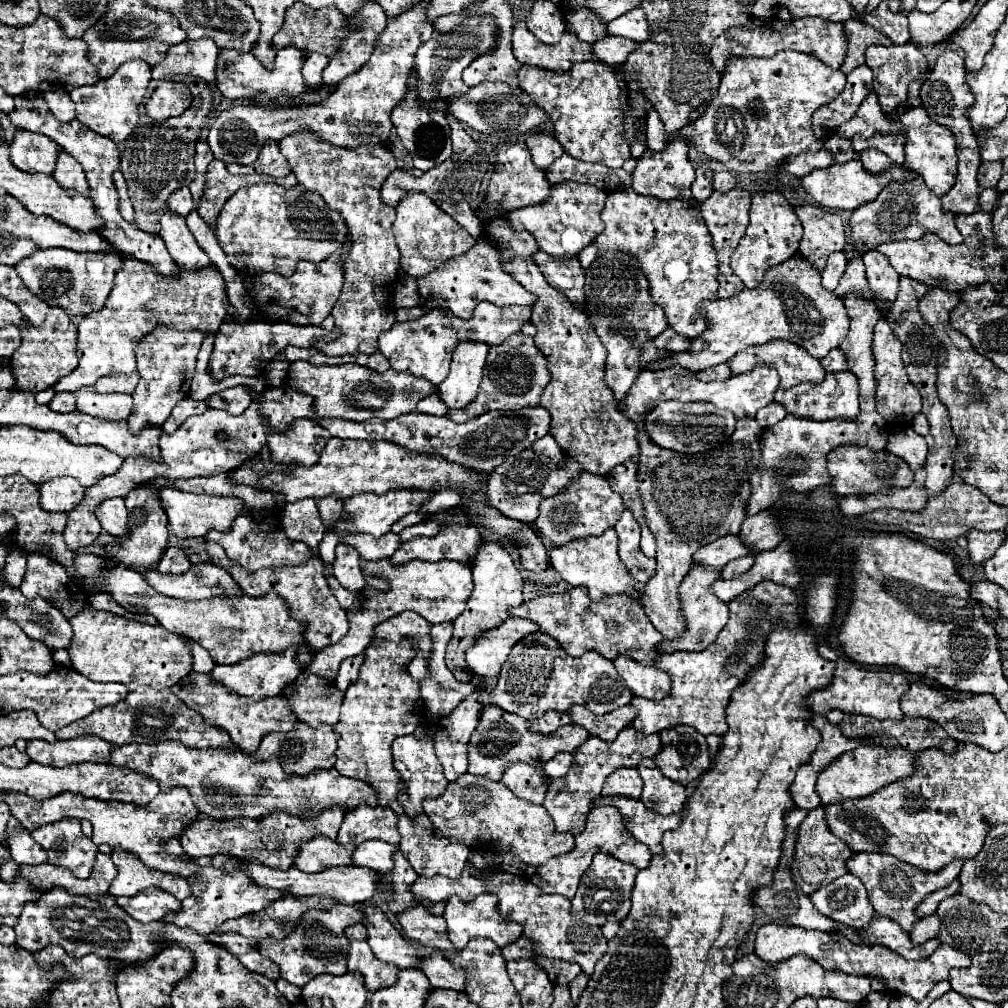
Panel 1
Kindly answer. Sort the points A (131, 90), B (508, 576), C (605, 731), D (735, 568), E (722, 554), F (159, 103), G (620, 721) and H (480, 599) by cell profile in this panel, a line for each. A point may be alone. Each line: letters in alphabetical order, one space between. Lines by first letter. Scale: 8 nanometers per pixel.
A
B H
C G
D
E
F

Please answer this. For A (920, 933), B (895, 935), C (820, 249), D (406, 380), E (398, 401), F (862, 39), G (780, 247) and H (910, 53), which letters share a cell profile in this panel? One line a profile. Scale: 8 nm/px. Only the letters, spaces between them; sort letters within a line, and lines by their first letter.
A
B
C
D E
F
G
H

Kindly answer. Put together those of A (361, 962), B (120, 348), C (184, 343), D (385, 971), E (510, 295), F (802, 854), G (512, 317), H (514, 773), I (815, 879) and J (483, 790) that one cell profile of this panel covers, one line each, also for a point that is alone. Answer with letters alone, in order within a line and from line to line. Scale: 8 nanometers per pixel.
A D
B
C
E
F I
G
H
J

